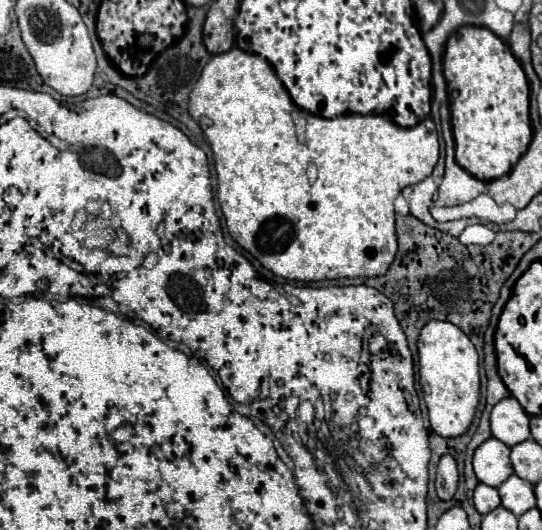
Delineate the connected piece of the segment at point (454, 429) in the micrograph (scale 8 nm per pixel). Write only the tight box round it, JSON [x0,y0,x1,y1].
[418,320,480,438]

